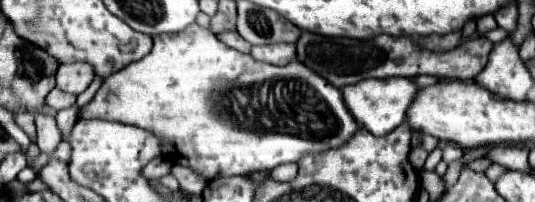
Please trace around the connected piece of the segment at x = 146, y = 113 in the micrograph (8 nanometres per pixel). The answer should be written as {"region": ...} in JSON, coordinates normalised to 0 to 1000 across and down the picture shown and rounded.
{"region":[[[357,119],[327,168],[286,178],[286,248],[271,287],[200,376],[174,495],[148,535],[144,564],[144,594],[174,584],[279,644],[301,703],[320,713],[327,772],[383,891],[439,861],[454,871],[477,842],[510,842],[529,802],[555,802],[566,762],[630,733],[675,634],[645,535],[634,436],[566,327],[566,307],[548,297],[533,327],[480,307],[469,267],[450,267],[428,238],[391,139],[372,119]]]}

